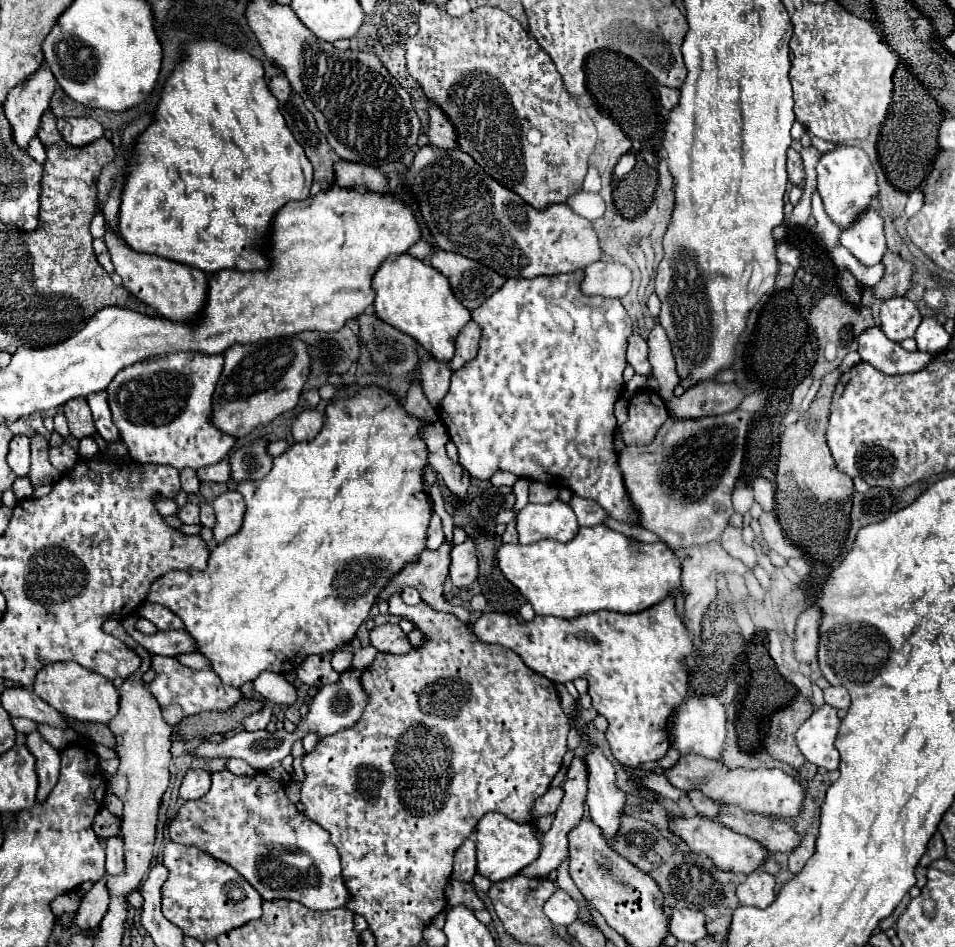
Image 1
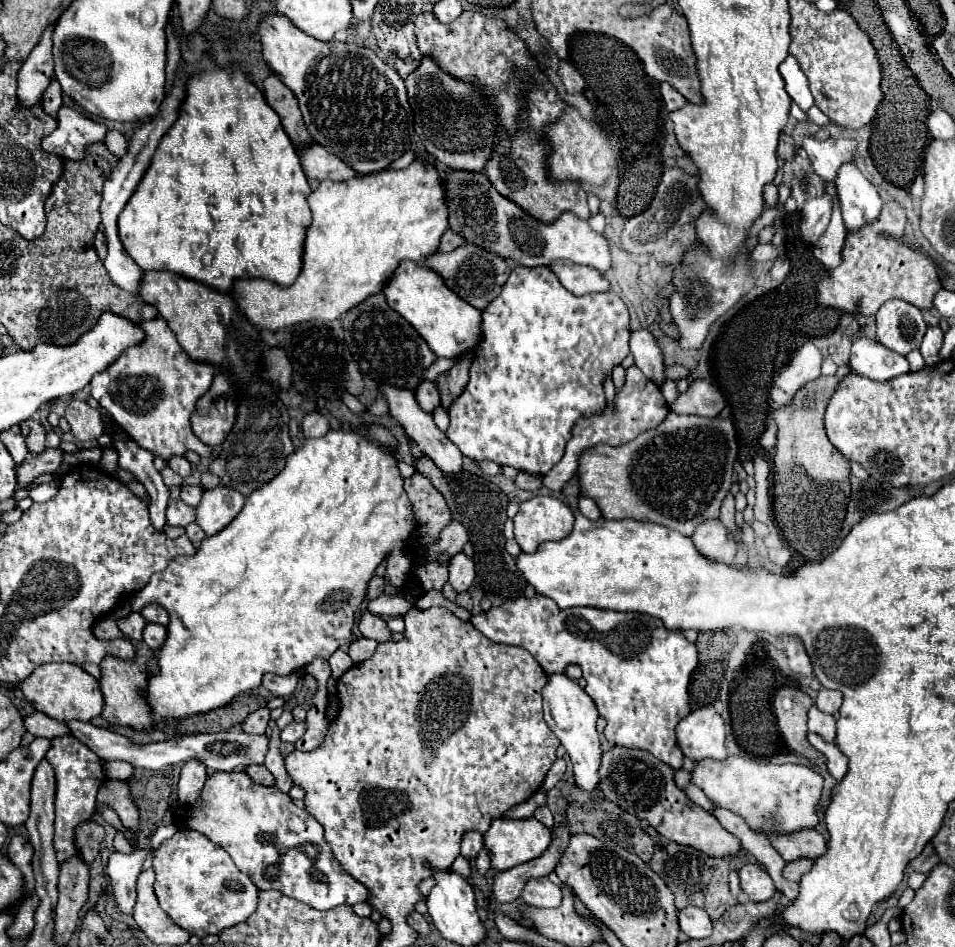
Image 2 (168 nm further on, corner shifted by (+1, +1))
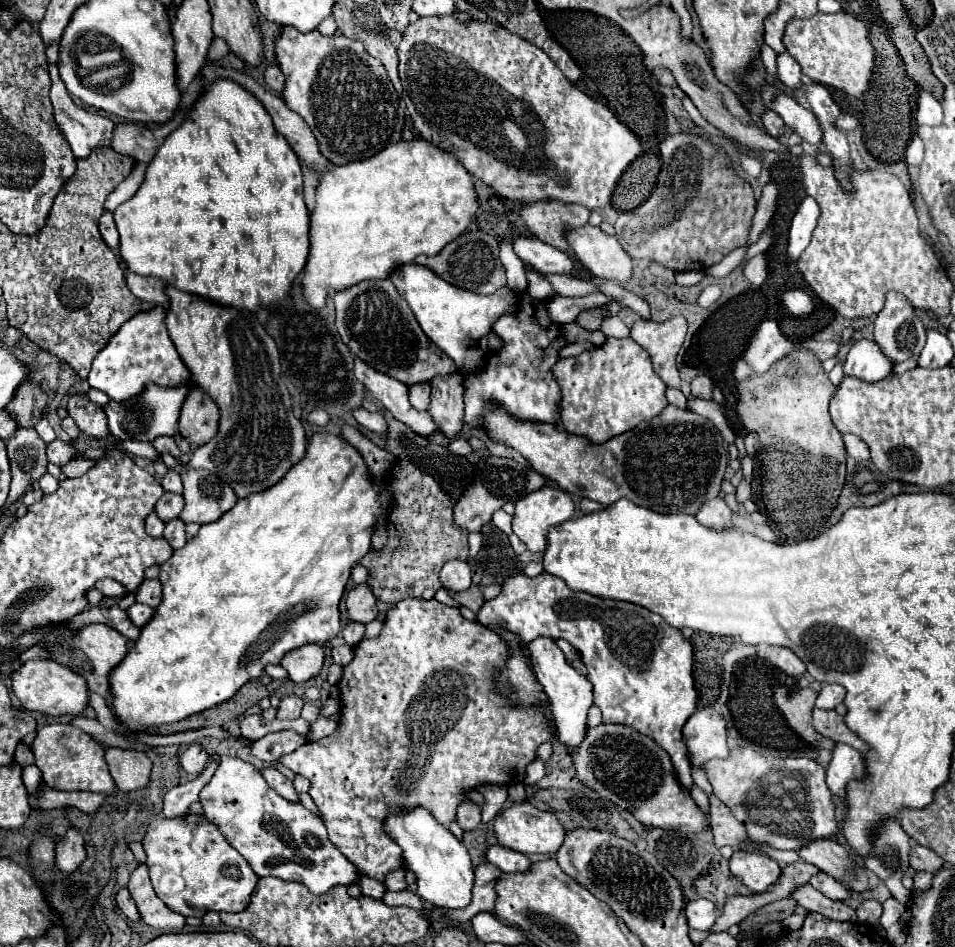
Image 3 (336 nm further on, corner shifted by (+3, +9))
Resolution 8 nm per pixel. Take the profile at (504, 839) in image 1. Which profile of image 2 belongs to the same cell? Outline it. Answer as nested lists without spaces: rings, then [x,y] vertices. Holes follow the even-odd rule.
[[[535,817],[533,819],[493,819],[489,831],[483,835],[485,849],[491,855],[491,867],[495,871],[507,871],[515,865],[527,863],[535,857],[539,857],[551,843],[551,831],[541,825]]]

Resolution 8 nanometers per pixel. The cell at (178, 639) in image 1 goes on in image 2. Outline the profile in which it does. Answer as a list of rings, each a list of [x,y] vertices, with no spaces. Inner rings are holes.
[[[147,623],[145,631],[143,631],[143,641],[145,641],[153,651],[159,651],[159,649],[163,647],[165,637],[167,637],[167,627],[155,625],[155,623]]]

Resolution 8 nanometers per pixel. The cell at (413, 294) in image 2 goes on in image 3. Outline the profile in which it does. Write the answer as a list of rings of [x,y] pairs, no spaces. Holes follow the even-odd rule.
[[[415,263],[397,267],[389,275],[389,279],[395,283],[395,287],[403,295],[403,299],[407,299],[407,303],[409,303],[411,311],[415,313],[415,319],[419,321],[425,335],[457,363],[457,367],[463,375],[479,371],[485,363],[485,353],[479,351],[477,347],[471,349],[471,343],[475,345],[483,335],[487,335],[491,331],[493,323],[503,313],[515,313],[519,309],[519,293],[509,287],[503,287],[503,289],[495,291],[493,295],[471,293],[465,289],[451,287],[449,283],[439,279],[431,269],[419,267]]]

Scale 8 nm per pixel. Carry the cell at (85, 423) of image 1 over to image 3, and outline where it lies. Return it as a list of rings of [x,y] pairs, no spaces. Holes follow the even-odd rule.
[[[85,393],[73,395],[67,401],[67,411],[75,419],[77,427],[91,437],[107,437],[107,415],[105,411],[87,399]]]

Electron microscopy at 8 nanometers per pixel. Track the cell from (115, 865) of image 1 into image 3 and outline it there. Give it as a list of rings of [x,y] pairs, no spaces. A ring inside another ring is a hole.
[[[121,889],[121,891],[117,893],[115,901],[117,901],[117,907],[121,909],[121,913],[123,913],[129,921],[139,921],[139,919],[141,919],[141,915],[139,915],[139,911],[137,911],[137,907],[135,907],[135,901],[131,899],[131,895],[129,895],[127,889]]]

